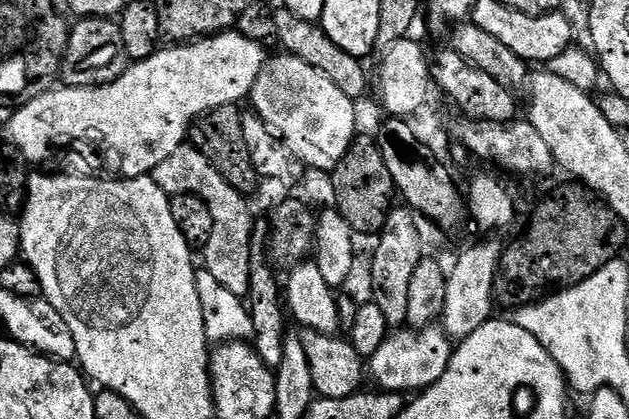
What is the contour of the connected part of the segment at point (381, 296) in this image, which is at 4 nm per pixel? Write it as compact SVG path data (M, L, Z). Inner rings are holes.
M396 205L391 208L389 221L385 221L383 230L377 236L379 244L375 247L375 260L371 263L370 302L381 309L388 328L403 329L407 327L409 317L409 284L417 265L423 259L438 256L443 247L445 233L439 227L432 225L426 215L417 213L406 205Z

